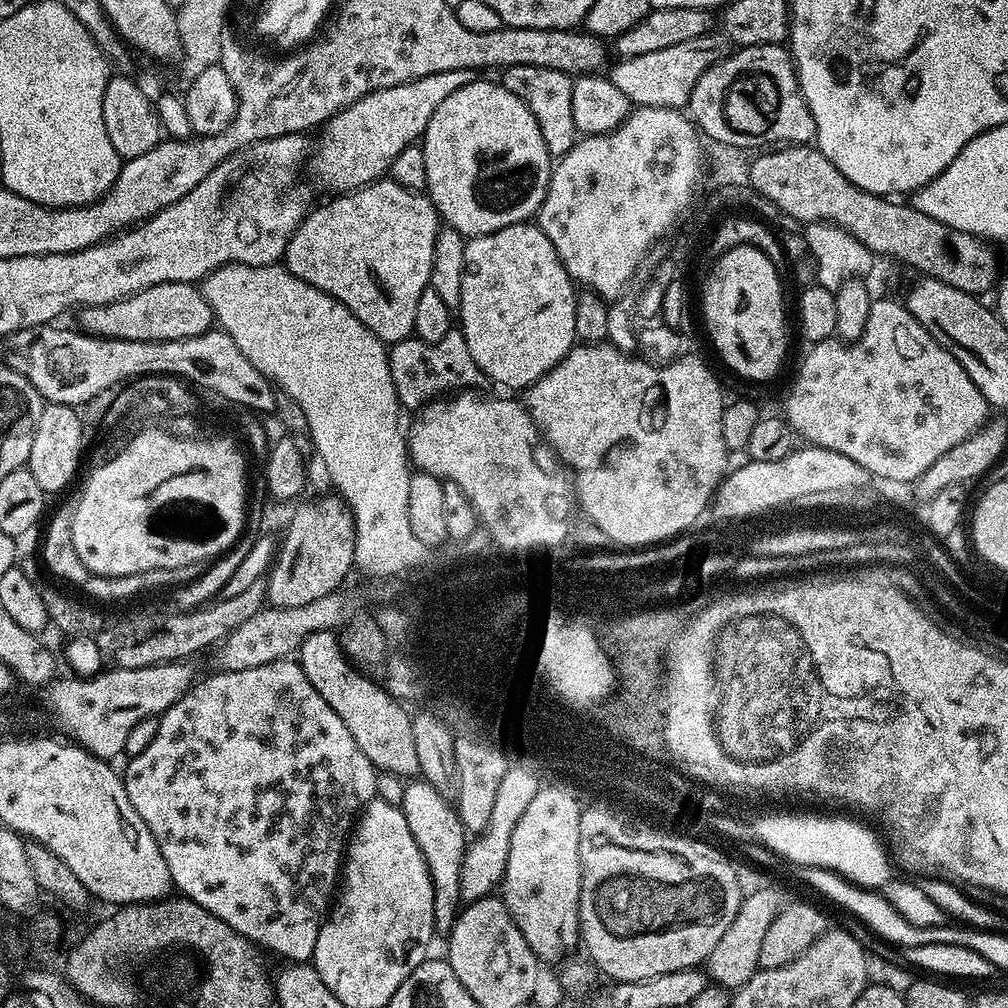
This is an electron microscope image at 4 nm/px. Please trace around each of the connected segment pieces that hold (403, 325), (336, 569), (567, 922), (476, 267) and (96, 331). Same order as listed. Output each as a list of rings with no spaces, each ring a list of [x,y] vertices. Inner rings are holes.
[[[381,178],[364,188],[357,188],[355,192],[336,194],[328,199],[332,200],[326,201],[321,208],[313,207],[309,211],[298,226],[298,230],[290,238],[284,251],[283,267],[287,268],[290,274],[302,278],[302,282],[310,282],[310,286],[314,286],[318,290],[330,294],[338,302],[342,302],[342,306],[349,308],[378,339],[384,341],[385,345],[391,346],[400,340],[409,339],[413,335],[412,327],[414,326],[414,313],[418,311],[418,298],[422,298],[422,290],[429,287],[428,279],[432,273],[436,239],[442,227],[438,210],[433,206],[431,198],[424,192],[415,192],[406,186],[398,186],[398,182],[394,182],[391,178]]]
[[[338,494],[320,496],[317,500],[308,500],[305,504],[295,505],[296,513],[287,517],[284,534],[278,544],[278,555],[270,569],[267,581],[267,603],[274,608],[293,608],[306,606],[306,602],[315,602],[318,598],[326,598],[326,594],[337,591],[340,584],[354,568],[354,544],[356,542],[356,523],[348,503]]]
[[[552,784],[542,786],[530,798],[530,806],[526,806],[522,818],[518,818],[518,826],[514,826],[514,834],[510,834],[510,854],[506,858],[506,870],[502,881],[502,899],[510,910],[518,930],[522,930],[522,938],[534,950],[537,960],[563,961],[572,947],[581,943],[580,938],[580,887],[582,886],[582,870],[578,854],[578,838],[580,837],[580,813],[582,803],[568,788],[559,788]]]
[[[535,223],[511,224],[485,236],[473,236],[464,245],[466,266],[462,278],[462,298],[458,309],[458,328],[464,333],[470,358],[489,381],[508,388],[526,390],[538,382],[577,343],[574,330],[577,289],[562,266],[550,238]]]
[[[195,283],[155,284],[109,304],[85,307],[80,314],[79,327],[85,333],[109,340],[177,340],[207,332],[214,324],[212,308]]]

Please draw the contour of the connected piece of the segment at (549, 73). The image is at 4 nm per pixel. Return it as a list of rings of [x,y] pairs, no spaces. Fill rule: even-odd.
[[[510,66],[503,69],[502,76],[504,88],[518,94],[518,98],[522,98],[526,106],[530,106],[530,114],[534,114],[538,130],[542,130],[546,150],[550,150],[553,158],[565,156],[578,139],[574,126],[573,77],[562,70],[546,70],[542,66]]]

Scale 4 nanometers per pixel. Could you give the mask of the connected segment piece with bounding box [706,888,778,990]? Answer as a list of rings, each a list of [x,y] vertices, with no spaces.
[[[760,888],[743,897],[740,901],[738,914],[734,916],[734,922],[730,922],[726,934],[722,934],[718,946],[708,955],[706,972],[711,983],[721,984],[726,989],[735,990],[750,982],[750,978],[760,968],[758,953],[762,946],[762,937],[766,935],[766,929],[770,922],[774,922],[778,911],[776,896],[768,888]]]

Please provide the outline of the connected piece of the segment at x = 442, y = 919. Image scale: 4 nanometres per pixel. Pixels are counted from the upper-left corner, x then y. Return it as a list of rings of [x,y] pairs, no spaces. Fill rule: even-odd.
[[[412,778],[405,783],[404,797],[399,807],[404,811],[410,834],[414,834],[414,842],[418,842],[418,850],[422,850],[422,858],[426,858],[426,866],[430,870],[434,886],[436,932],[447,934],[451,932],[452,924],[462,908],[460,867],[466,847],[466,833],[460,815],[457,814],[453,801],[438,794],[438,790],[434,790],[434,786],[430,786],[423,778]]]

